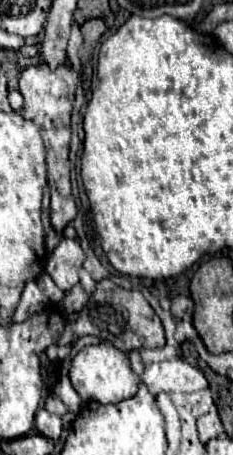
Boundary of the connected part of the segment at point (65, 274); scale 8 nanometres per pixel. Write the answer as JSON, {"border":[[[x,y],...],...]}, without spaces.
{"border":[[[61,238],[61,242],[55,246],[55,250],[47,258],[45,272],[53,278],[53,282],[61,290],[71,290],[79,282],[77,270],[83,266],[85,254],[77,240]]]}

